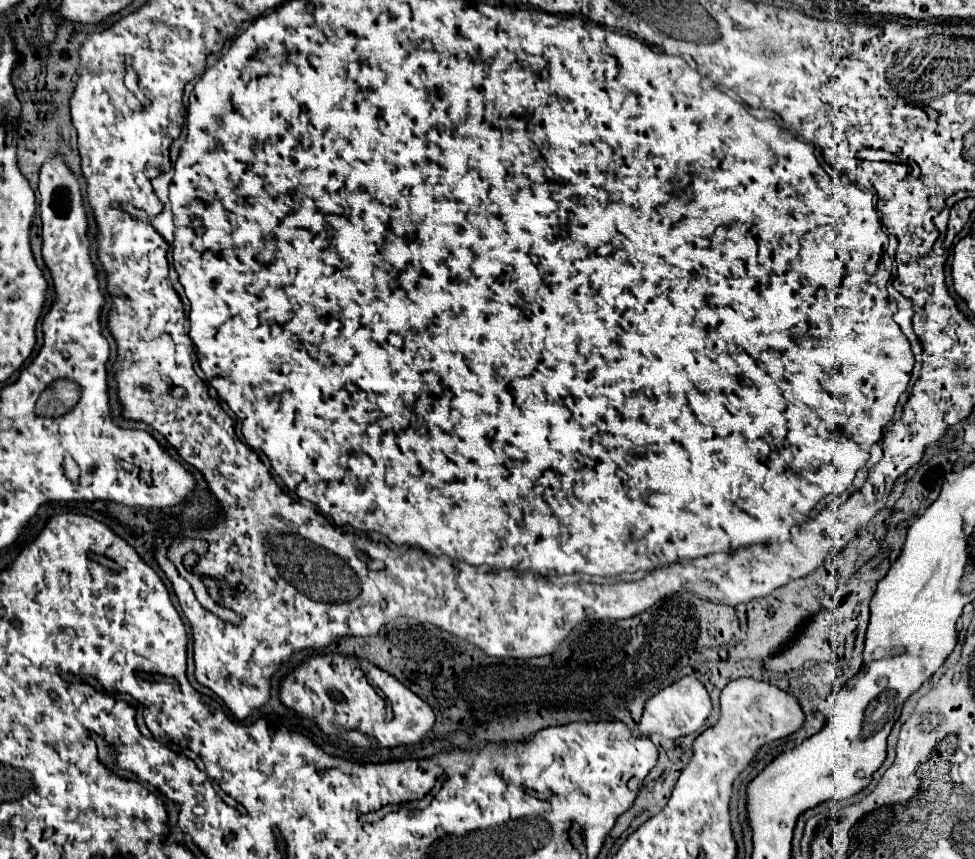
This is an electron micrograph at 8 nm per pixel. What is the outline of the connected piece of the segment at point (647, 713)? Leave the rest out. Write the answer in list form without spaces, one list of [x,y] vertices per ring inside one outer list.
[[[683,676],[679,682],[673,682],[671,686],[663,688],[661,692],[657,692],[647,700],[641,716],[641,724],[639,724],[639,734],[649,736],[653,732],[659,732],[673,740],[673,738],[697,732],[709,714],[711,714],[711,698],[705,686],[693,676]]]

